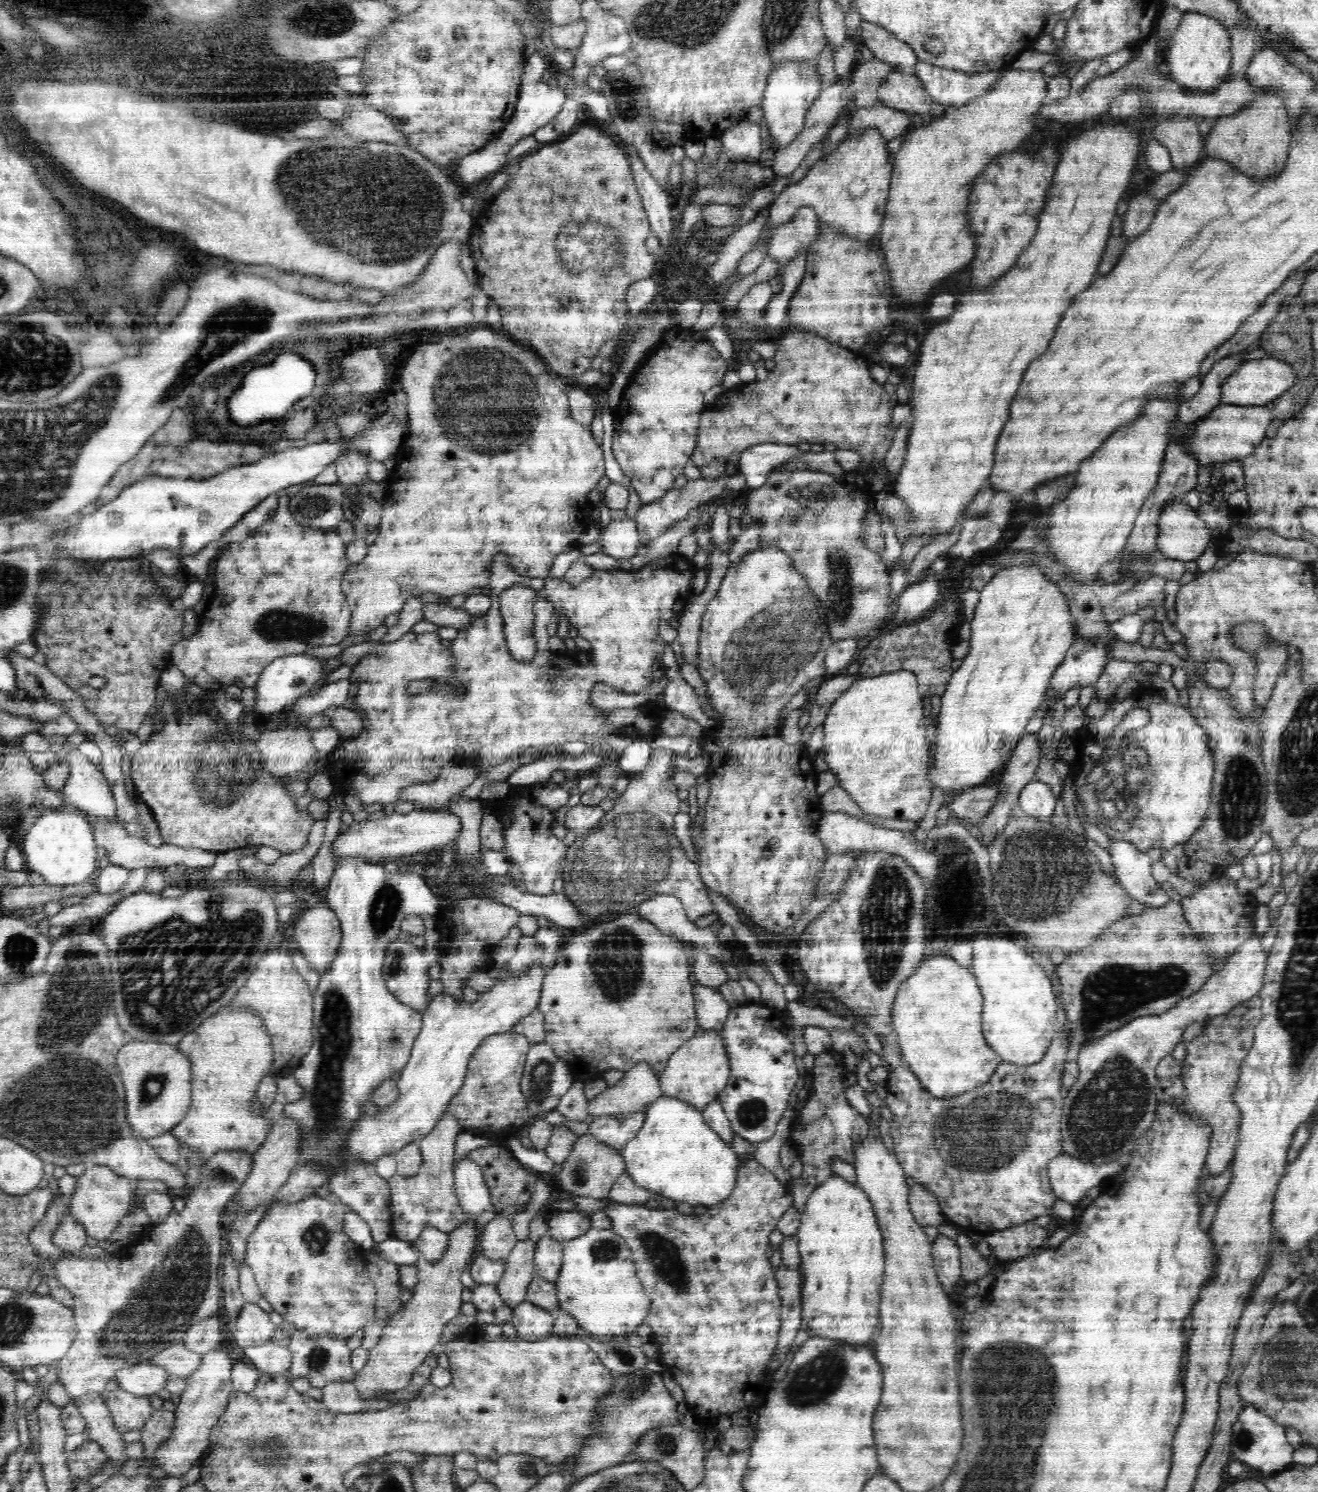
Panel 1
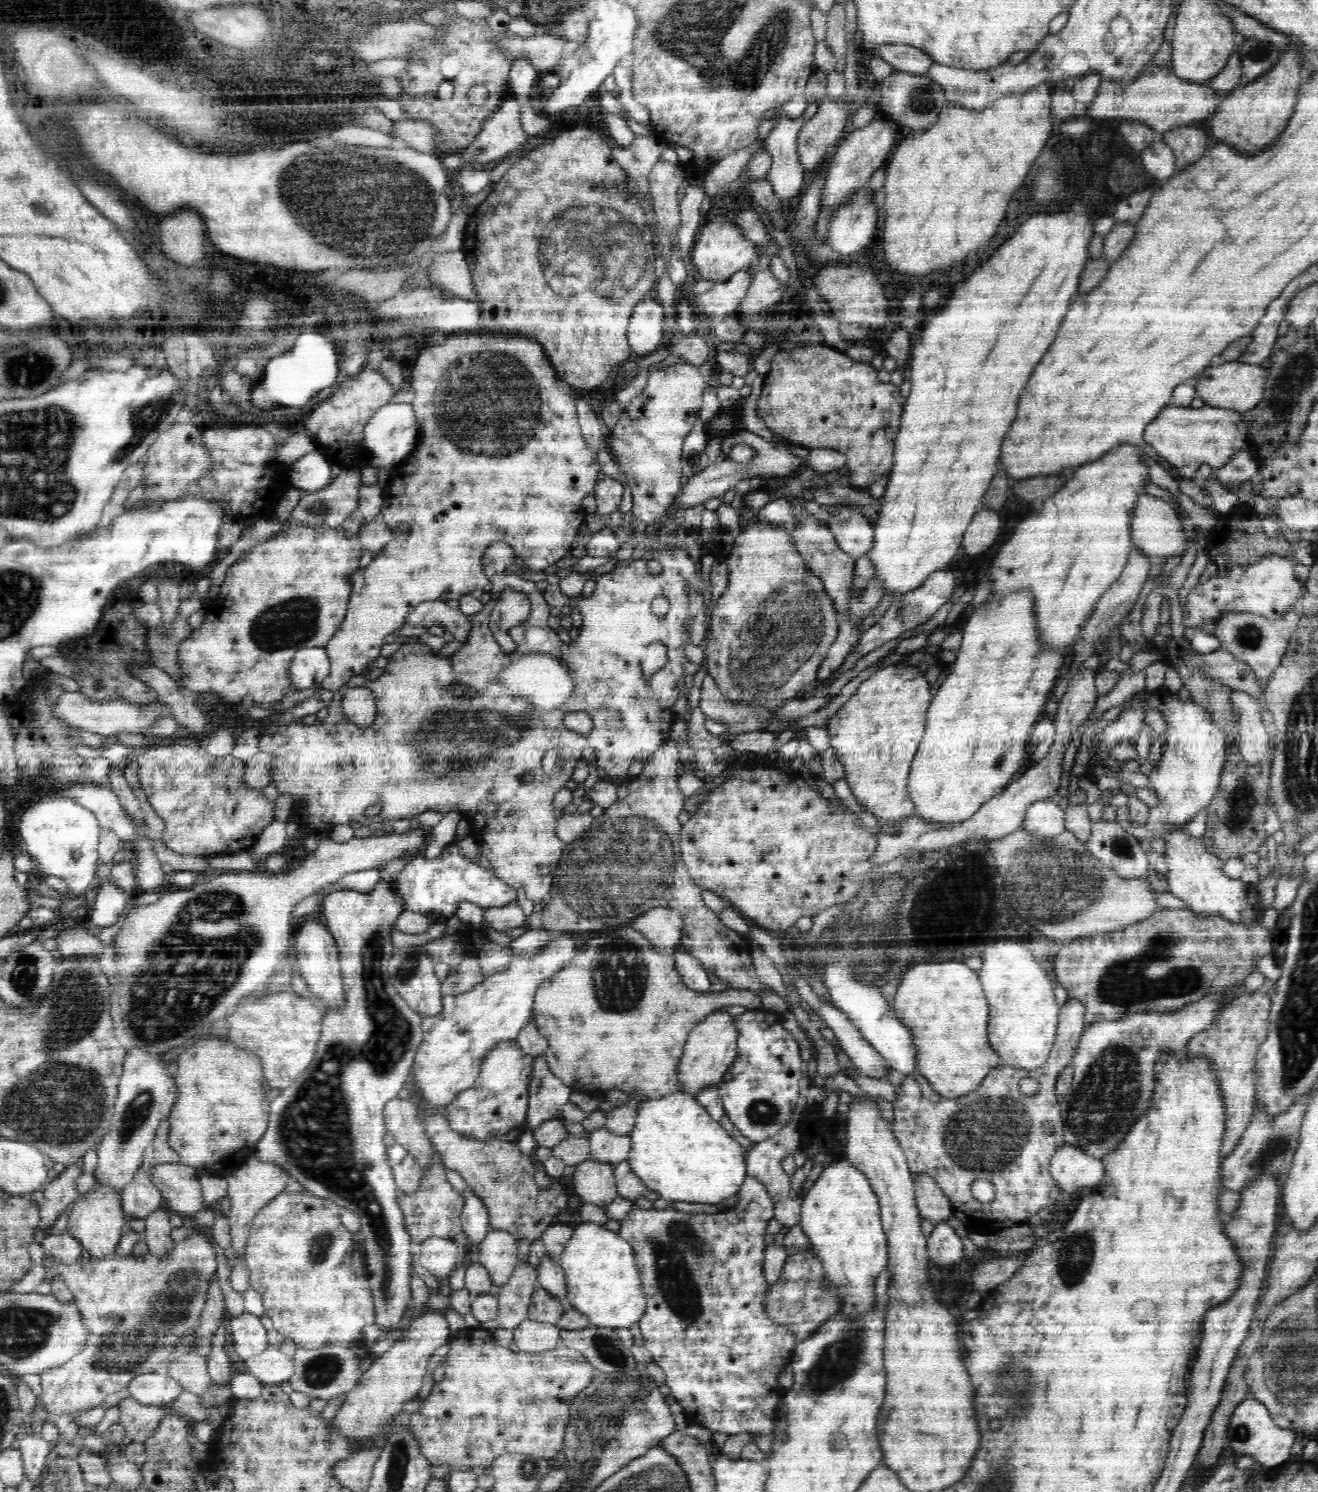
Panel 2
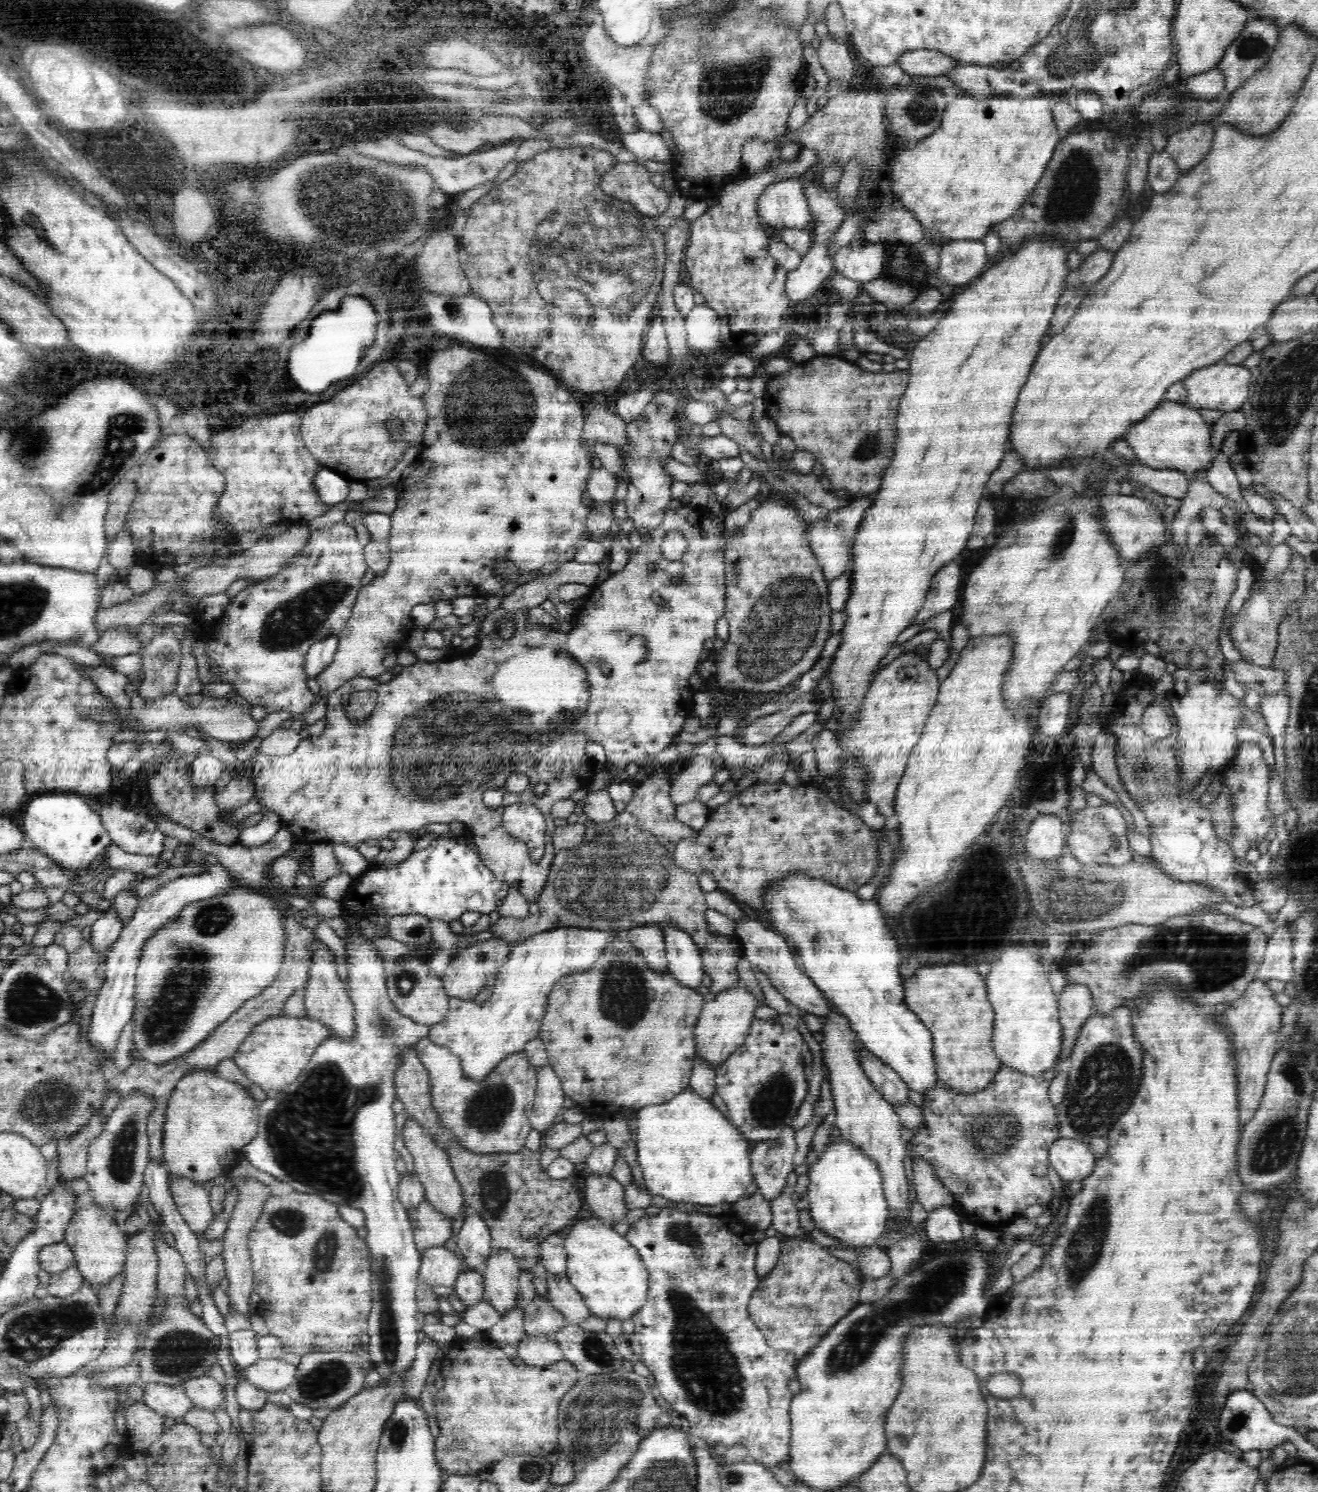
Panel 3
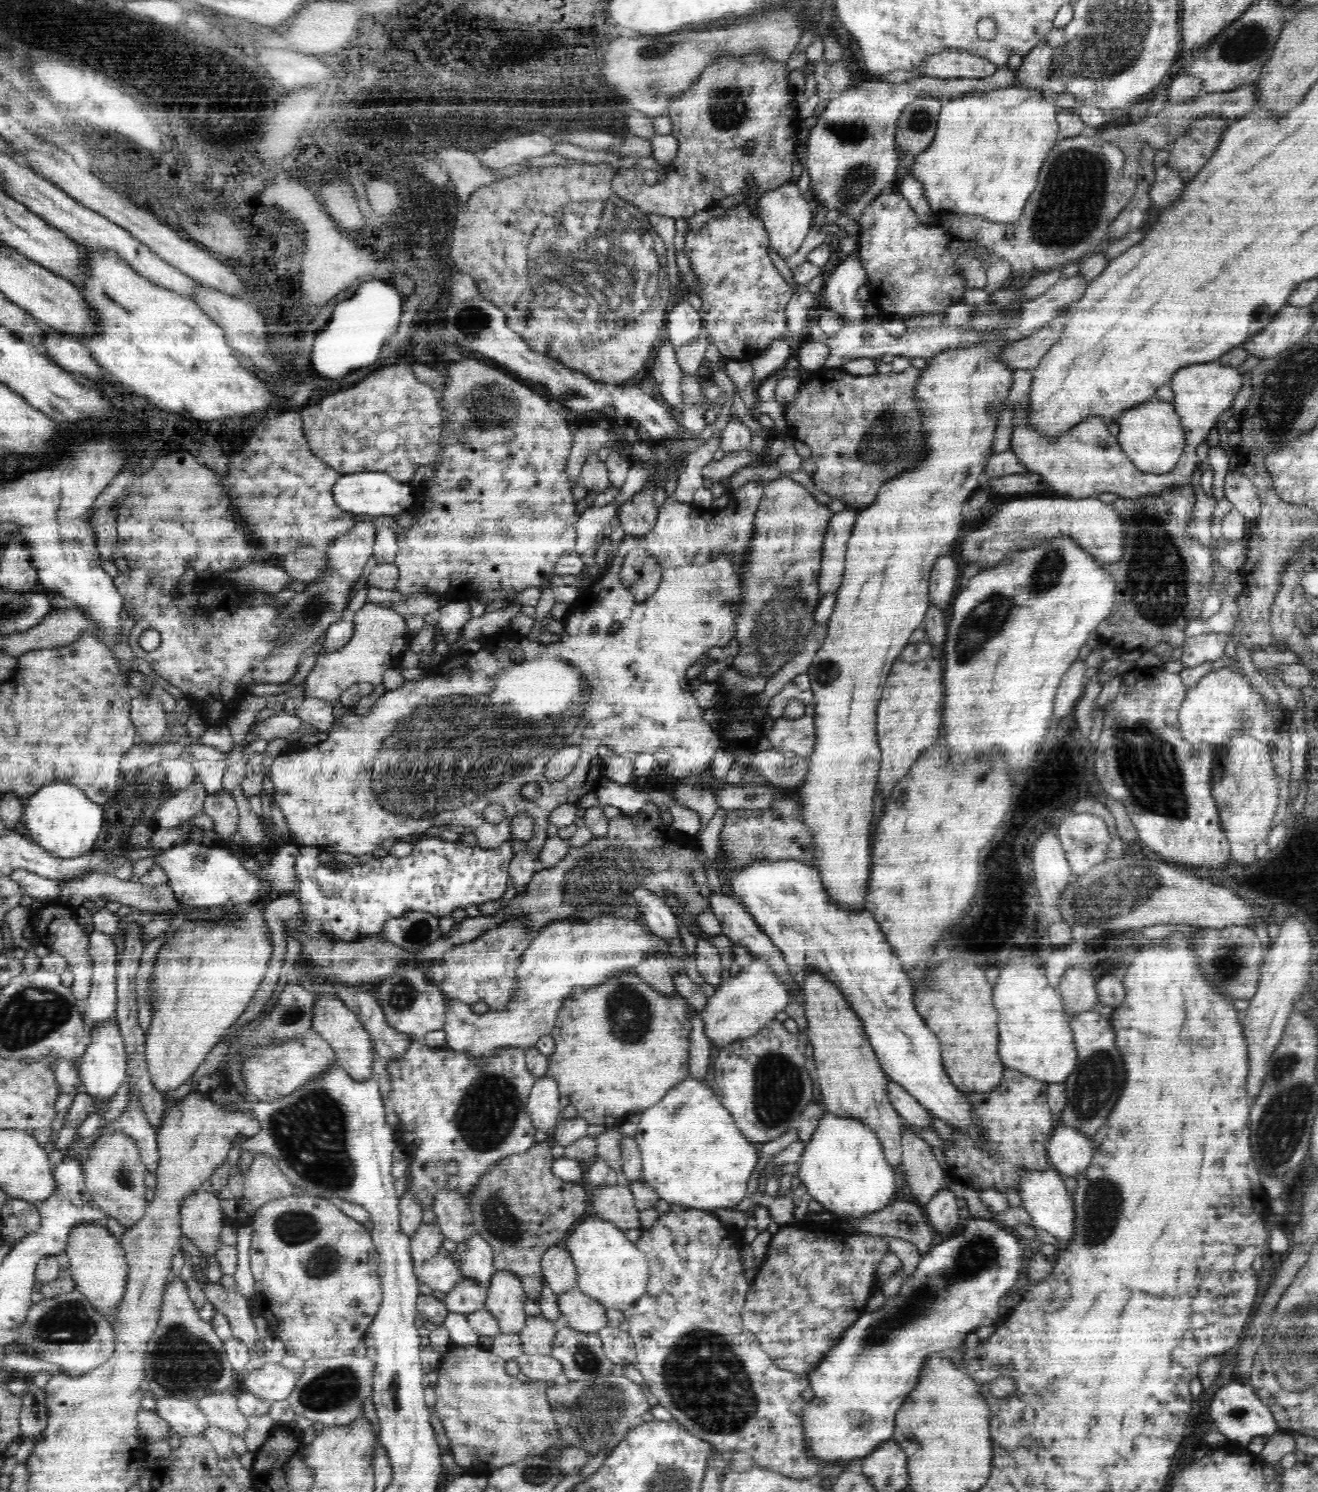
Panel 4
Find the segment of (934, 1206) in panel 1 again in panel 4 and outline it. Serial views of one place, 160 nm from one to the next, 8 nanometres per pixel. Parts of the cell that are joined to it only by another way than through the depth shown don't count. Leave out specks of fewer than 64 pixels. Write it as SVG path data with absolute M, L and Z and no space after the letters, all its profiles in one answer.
M903 1127L901 1168L906 1171L907 1184L920 1204L926 1204L942 1189L948 1189L944 1171L932 1148L914 1135L912 1129Z

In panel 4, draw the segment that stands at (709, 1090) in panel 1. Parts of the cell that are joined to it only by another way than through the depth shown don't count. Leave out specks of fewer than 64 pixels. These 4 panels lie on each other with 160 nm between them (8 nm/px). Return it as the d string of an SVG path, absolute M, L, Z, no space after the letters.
M755 958L752 964L735 970L730 980L723 980L708 998L706 1006L700 1012L704 1021L704 1033L717 1049L750 1038L785 1010L790 1004L790 997L784 981L772 973L768 961Z

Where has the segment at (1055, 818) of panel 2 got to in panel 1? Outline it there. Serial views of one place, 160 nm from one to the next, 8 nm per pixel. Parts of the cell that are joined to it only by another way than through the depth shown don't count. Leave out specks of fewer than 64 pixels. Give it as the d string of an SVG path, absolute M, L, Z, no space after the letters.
M1032 780L1022 790L1017 810L1019 814L1026 815L1026 817L1050 822L1056 810L1056 801L1057 799L1047 784Z

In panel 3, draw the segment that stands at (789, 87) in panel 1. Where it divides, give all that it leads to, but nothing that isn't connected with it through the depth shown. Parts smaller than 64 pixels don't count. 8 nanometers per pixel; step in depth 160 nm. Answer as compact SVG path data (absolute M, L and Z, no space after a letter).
M784 178L766 186L758 198L758 215L769 229L776 233L782 228L804 230L812 223L812 211L806 198L807 184L804 179Z

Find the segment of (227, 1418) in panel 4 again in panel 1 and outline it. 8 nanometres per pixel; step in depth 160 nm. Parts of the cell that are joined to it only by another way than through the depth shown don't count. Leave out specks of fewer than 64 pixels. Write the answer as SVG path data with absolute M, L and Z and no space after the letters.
M181 1341L169 1344L165 1350L156 1354L151 1362L167 1370L169 1374L186 1379L202 1364L202 1355L188 1351Z

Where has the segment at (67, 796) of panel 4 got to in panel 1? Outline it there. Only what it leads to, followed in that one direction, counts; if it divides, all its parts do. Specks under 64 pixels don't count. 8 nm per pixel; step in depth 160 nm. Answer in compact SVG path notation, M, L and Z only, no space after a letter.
M79 809L46 810L32 824L20 846L25 855L26 870L42 874L44 882L54 886L70 886L86 882L98 873L98 860L93 826Z

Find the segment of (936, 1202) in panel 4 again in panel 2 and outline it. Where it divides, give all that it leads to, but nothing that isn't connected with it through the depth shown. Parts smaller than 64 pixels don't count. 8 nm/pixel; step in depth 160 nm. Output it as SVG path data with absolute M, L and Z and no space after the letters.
M946 1221L936 1223L927 1236L927 1251L935 1267L950 1266L964 1257L961 1237Z

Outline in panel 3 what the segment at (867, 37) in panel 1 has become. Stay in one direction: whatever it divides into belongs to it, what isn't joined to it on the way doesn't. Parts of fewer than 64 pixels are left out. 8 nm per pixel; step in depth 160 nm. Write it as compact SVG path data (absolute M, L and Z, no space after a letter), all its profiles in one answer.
M910 50L898 56L898 64L907 76L918 75L923 77L935 77L946 75L946 72L960 66L956 59L933 50Z

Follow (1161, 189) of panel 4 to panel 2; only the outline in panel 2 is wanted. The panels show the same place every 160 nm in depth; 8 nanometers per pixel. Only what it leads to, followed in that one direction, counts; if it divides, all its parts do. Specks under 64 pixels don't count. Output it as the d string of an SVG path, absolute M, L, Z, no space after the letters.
M1160 138L1141 154L1145 170L1161 181L1176 174L1175 156L1173 150Z

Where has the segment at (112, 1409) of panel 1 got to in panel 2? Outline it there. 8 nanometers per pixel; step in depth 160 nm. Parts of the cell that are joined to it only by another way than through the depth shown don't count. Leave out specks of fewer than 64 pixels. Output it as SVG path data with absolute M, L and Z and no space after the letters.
M130 1396L118 1404L120 1410L119 1423L124 1426L131 1442L144 1442L166 1417L164 1410L158 1406L145 1406Z

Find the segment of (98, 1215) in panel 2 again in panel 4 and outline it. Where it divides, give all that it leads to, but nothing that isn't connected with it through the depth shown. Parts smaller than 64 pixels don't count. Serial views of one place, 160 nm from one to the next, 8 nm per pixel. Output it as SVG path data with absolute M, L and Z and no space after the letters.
M86 1222L70 1230L64 1257L76 1289L84 1294L86 1301L102 1317L114 1322L118 1306L124 1299L128 1276L128 1264L121 1243L107 1227L102 1227L98 1222Z

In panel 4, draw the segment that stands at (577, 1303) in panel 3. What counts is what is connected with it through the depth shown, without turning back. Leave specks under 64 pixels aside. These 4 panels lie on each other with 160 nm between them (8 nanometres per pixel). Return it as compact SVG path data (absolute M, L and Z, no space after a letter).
M579 1289L558 1294L558 1307L561 1315L568 1321L568 1326L574 1327L578 1331L598 1333L600 1328L608 1326L607 1309L601 1306L594 1298L588 1296L588 1294L582 1293Z

